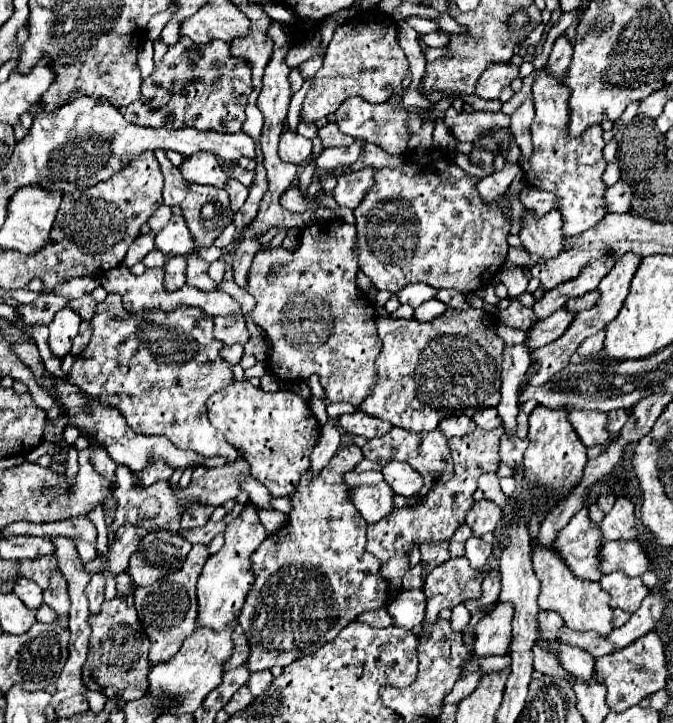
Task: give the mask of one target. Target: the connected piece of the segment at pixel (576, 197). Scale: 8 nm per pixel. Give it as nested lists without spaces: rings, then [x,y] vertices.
[[[545,69],[537,71],[535,83],[533,83],[533,103],[535,103],[535,121],[531,125],[531,137],[533,137],[533,157],[529,163],[519,161],[525,181],[555,193],[561,201],[559,211],[563,215],[563,235],[573,237],[577,233],[583,233],[597,225],[605,215],[605,185],[601,181],[601,175],[605,171],[605,159],[603,159],[603,129],[601,125],[591,125],[585,129],[581,137],[569,137],[567,135],[567,99],[569,99],[569,87],[559,83],[553,75],[545,73]]]

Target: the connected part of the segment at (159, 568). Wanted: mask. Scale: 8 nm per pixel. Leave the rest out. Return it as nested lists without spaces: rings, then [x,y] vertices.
[[[147,533],[131,555],[127,573],[133,577],[135,585],[151,585],[165,573],[181,569],[191,547],[193,545],[181,535],[177,537],[177,533]]]

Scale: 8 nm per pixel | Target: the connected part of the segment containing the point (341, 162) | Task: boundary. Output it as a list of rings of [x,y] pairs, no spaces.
[[[355,139],[353,145],[349,147],[333,147],[333,149],[325,149],[319,159],[315,161],[317,169],[325,171],[325,169],[335,169],[335,167],[351,167],[365,151],[365,141],[363,139]]]

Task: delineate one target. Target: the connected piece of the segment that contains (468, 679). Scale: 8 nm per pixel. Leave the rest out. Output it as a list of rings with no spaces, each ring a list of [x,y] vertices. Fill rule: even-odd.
[[[481,671],[469,673],[465,677],[458,679],[453,690],[444,698],[443,704],[458,705],[461,700],[469,696],[479,684],[482,674]]]

